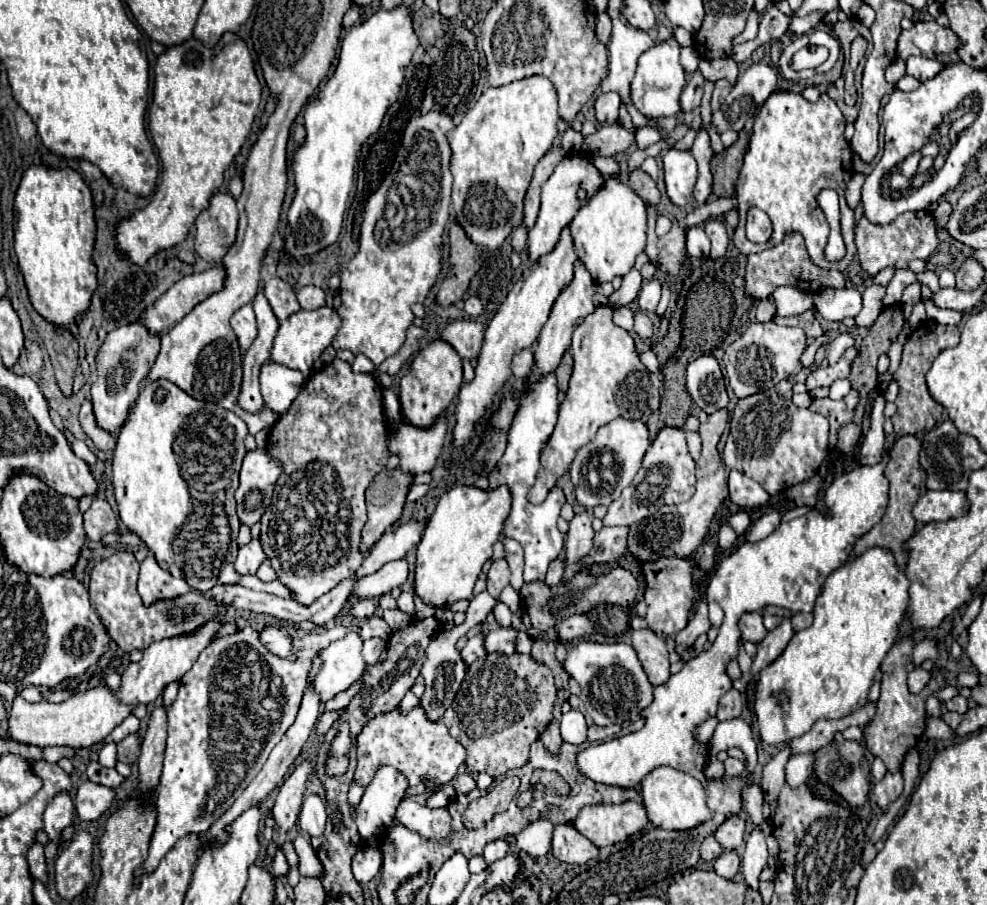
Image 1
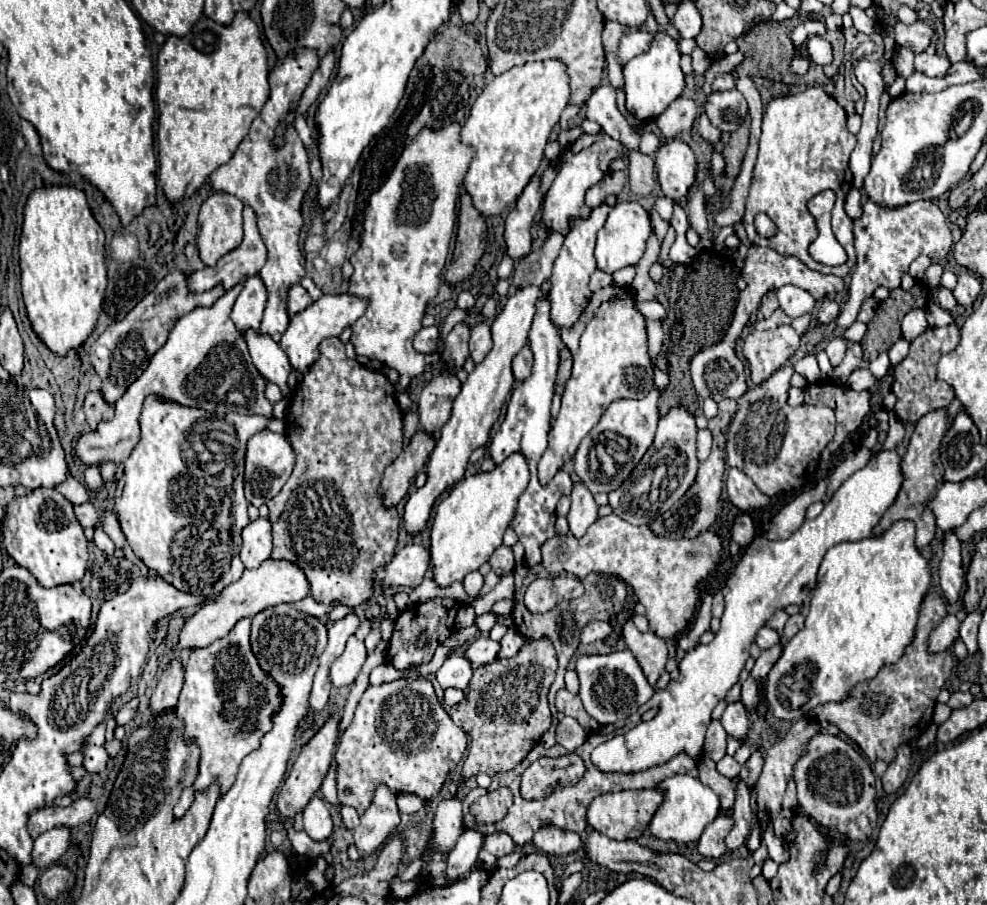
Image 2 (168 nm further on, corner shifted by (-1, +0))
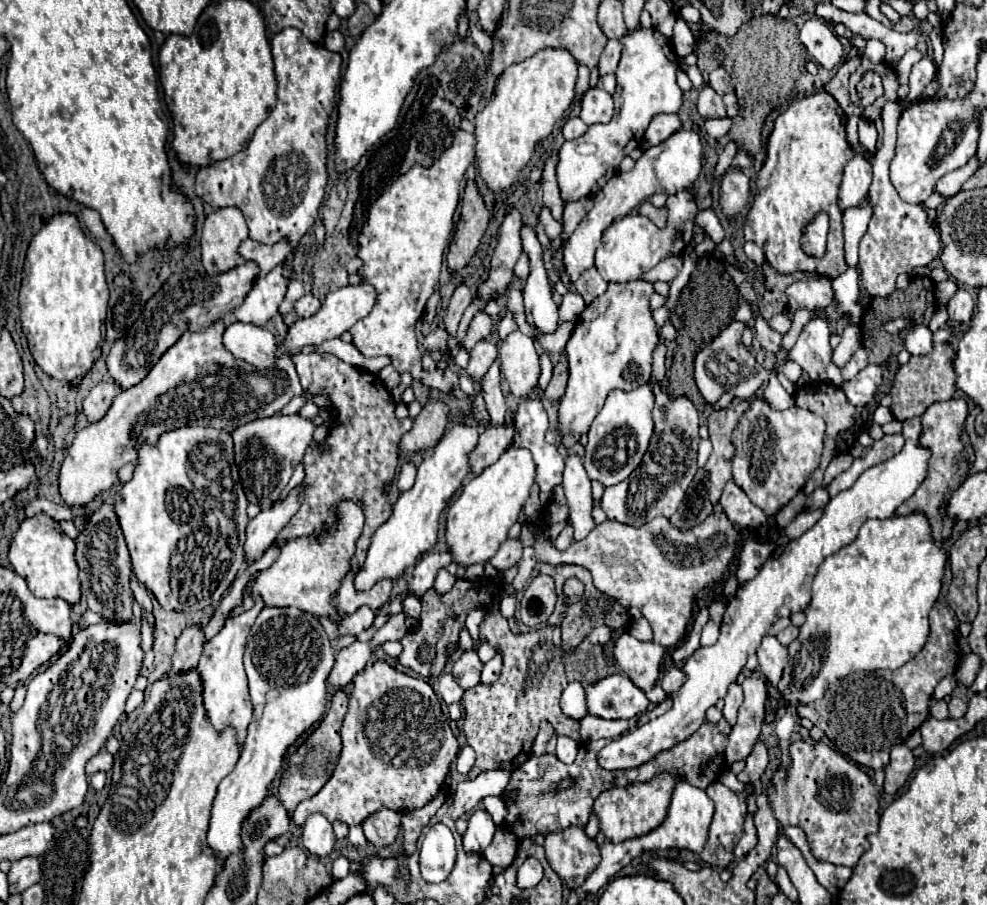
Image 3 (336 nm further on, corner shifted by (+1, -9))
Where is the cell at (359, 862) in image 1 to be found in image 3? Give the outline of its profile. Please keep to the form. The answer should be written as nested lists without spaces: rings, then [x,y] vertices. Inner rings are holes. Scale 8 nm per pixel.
[[[341,856],[341,858],[337,858],[335,862],[333,862],[333,876],[337,878],[337,880],[341,880],[341,878],[345,878],[347,874],[349,874],[349,860],[345,858],[345,856]]]

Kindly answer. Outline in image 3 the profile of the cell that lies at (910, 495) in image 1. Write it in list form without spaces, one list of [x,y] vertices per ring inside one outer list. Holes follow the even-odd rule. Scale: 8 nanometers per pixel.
[[[951,398],[947,402],[935,402],[927,408],[927,412],[921,418],[923,432],[921,432],[921,438],[919,438],[919,446],[931,450],[929,470],[927,470],[925,480],[917,488],[917,492],[895,510],[895,516],[907,516],[907,514],[913,514],[913,512],[925,514],[927,520],[929,520],[929,526],[931,526],[931,538],[935,542],[945,540],[951,534],[951,528],[953,528],[953,520],[949,516],[945,516],[943,508],[945,508],[945,496],[947,496],[947,490],[949,490],[949,482],[955,476],[955,470],[953,470],[955,456],[959,454],[959,460],[965,460],[963,442],[961,442],[961,432],[963,432],[965,418],[967,418],[965,398]]]

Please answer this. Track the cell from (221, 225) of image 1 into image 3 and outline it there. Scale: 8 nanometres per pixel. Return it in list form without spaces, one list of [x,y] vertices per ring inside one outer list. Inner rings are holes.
[[[219,208],[205,218],[201,232],[201,262],[207,274],[227,272],[227,264],[243,264],[239,244],[247,240],[247,224],[239,208]]]

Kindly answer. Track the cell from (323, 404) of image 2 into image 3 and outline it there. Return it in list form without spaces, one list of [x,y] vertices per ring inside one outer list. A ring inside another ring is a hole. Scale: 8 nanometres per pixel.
[[[297,354],[293,356],[297,366],[297,374],[301,378],[303,390],[311,394],[321,394],[331,400],[333,420],[329,424],[329,434],[321,442],[313,442],[307,448],[303,458],[305,466],[305,488],[299,494],[299,510],[289,520],[289,524],[279,532],[275,546],[281,548],[285,542],[295,538],[305,538],[311,534],[319,534],[323,530],[323,522],[331,522],[331,510],[335,510],[335,502],[343,502],[343,498],[351,502],[359,502],[365,514],[365,526],[357,542],[357,550],[351,556],[351,568],[345,574],[331,606],[339,610],[339,614],[353,614],[361,606],[369,606],[371,610],[379,610],[391,596],[391,580],[383,578],[369,590],[355,590],[355,570],[363,566],[367,558],[367,546],[371,544],[371,534],[387,522],[391,516],[389,502],[389,486],[399,468],[397,444],[401,436],[411,430],[411,420],[399,420],[395,416],[395,402],[385,388],[385,384],[371,372],[359,370],[341,362],[335,354]]]

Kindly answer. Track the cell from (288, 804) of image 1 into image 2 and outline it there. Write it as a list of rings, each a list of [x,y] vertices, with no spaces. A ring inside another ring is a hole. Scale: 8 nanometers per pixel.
[[[337,715],[329,717],[325,721],[325,725],[309,739],[309,743],[301,749],[299,757],[295,759],[287,779],[283,781],[281,789],[279,789],[279,795],[277,795],[277,811],[287,817],[287,819],[293,819],[293,813],[297,811],[303,811],[305,805],[309,803],[309,799],[319,791],[327,771],[329,771],[329,765],[335,757],[335,749],[337,749],[337,739],[339,739],[339,719]]]

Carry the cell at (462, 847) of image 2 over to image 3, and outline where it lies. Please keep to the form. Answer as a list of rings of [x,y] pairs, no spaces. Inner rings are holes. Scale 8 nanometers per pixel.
[[[477,810],[469,818],[467,832],[463,834],[463,848],[467,850],[467,854],[479,854],[483,850],[483,844],[491,844],[495,830],[497,826],[491,816],[485,810]]]

